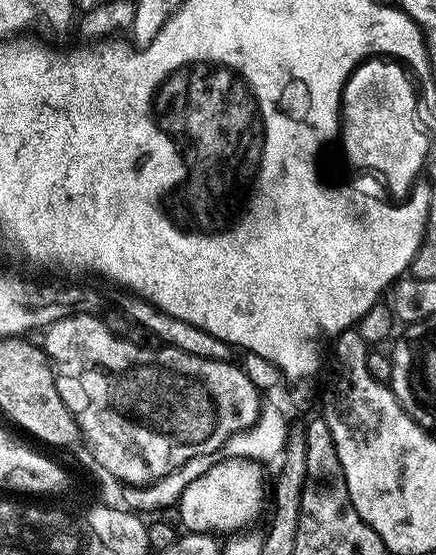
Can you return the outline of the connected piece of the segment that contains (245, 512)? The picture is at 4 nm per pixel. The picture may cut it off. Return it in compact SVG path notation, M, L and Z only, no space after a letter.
M229 458L194 479L176 504L176 512L183 525L181 528L190 533L231 533L249 526L264 499L264 485L257 469L257 466L240 458Z

